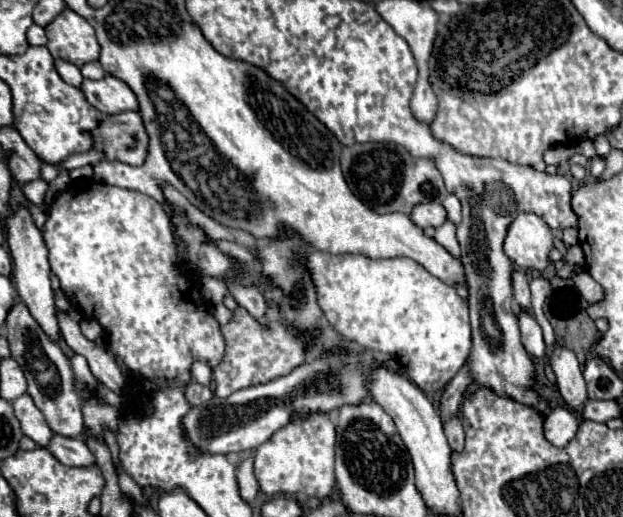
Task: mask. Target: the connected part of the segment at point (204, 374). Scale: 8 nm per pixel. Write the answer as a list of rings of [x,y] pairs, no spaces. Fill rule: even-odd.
[[[195,362],[195,366],[193,366],[193,380],[203,384],[203,386],[209,386],[213,382],[213,374],[207,368],[205,362]]]

